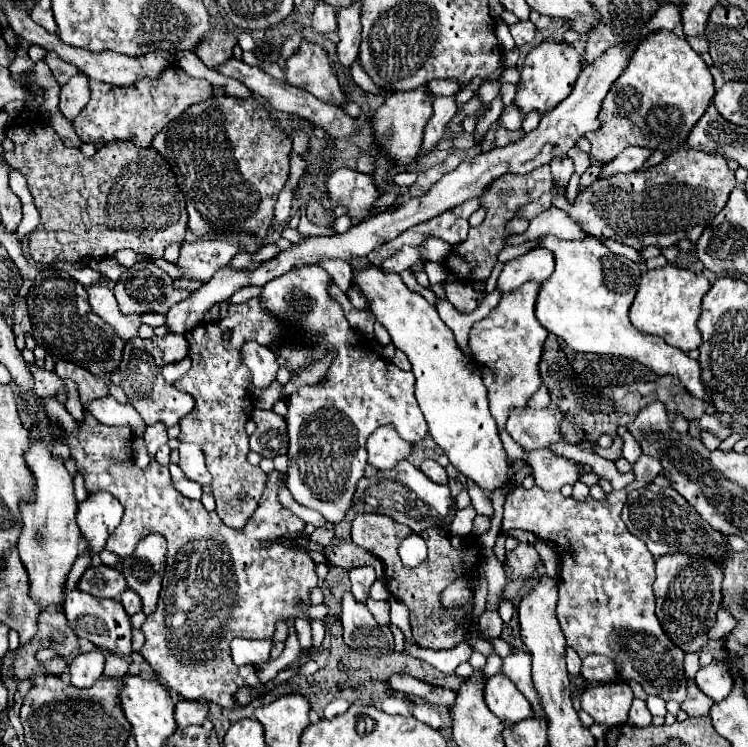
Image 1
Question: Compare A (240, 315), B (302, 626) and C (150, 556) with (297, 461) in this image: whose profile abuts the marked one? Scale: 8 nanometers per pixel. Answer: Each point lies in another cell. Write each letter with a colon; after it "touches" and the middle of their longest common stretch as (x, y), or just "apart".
A: touches (266, 312)
B: apart
C: apart

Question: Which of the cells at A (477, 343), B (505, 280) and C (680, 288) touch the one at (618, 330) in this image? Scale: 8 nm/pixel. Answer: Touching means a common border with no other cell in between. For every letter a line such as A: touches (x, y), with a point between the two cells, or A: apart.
A: touches (534, 310)
B: touches (553, 260)
C: touches (643, 331)

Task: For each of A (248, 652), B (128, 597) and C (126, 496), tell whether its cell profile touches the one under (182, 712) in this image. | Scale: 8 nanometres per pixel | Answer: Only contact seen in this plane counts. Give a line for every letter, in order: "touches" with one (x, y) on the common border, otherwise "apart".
A: apart
B: apart
C: touches (196, 700)

